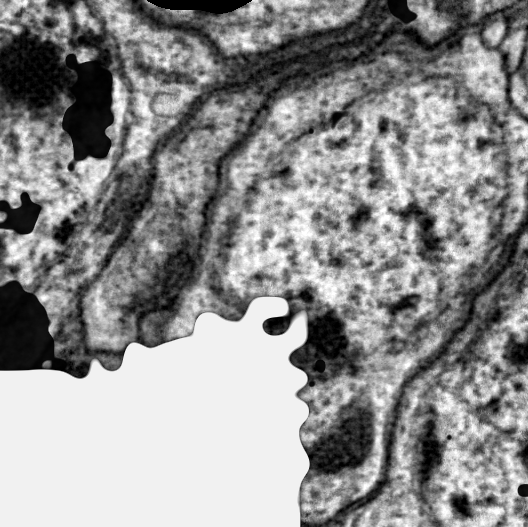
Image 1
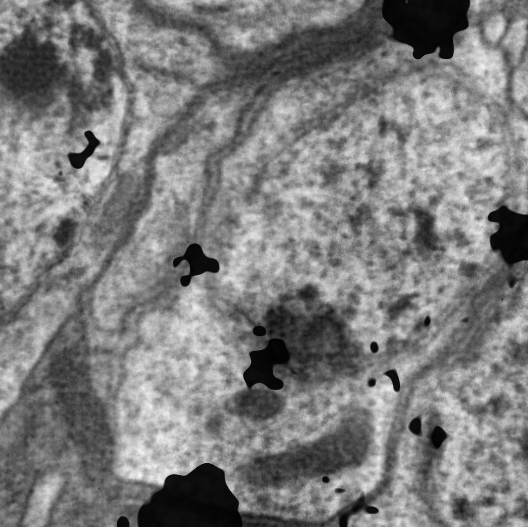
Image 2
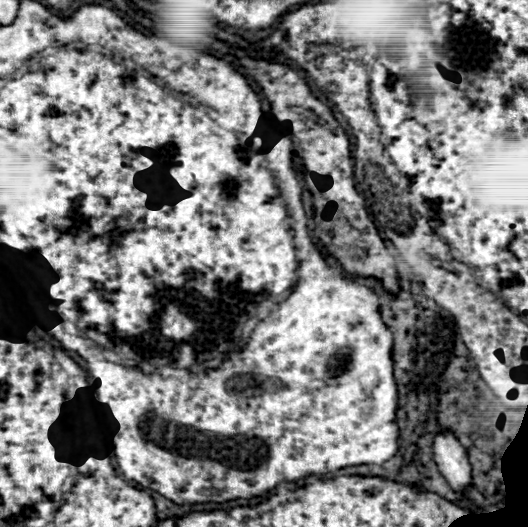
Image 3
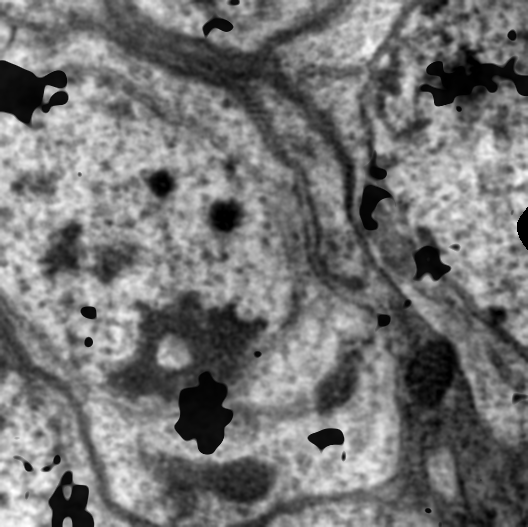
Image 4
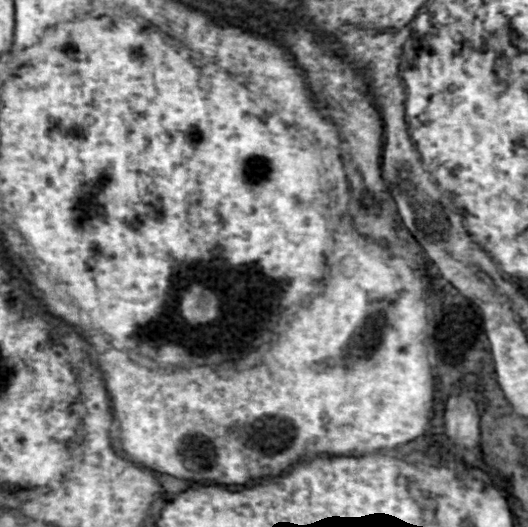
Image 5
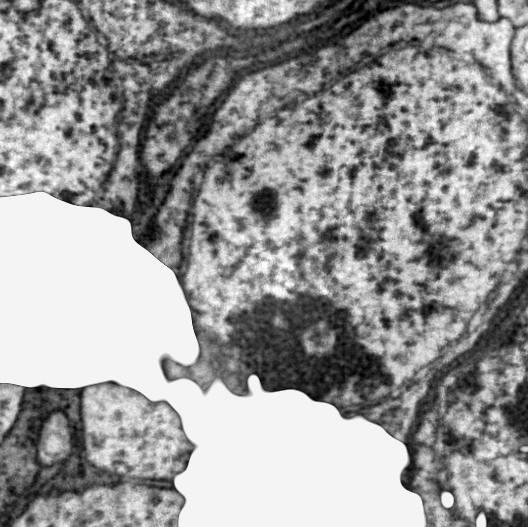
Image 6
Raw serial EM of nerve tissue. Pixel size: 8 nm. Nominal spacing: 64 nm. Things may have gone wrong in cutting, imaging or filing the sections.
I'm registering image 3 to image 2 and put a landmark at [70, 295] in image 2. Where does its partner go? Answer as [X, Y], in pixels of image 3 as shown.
[431, 275]

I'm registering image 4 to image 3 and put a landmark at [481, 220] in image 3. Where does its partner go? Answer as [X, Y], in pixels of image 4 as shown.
[475, 250]

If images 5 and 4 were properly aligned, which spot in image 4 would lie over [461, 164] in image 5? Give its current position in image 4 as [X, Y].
[430, 201]

